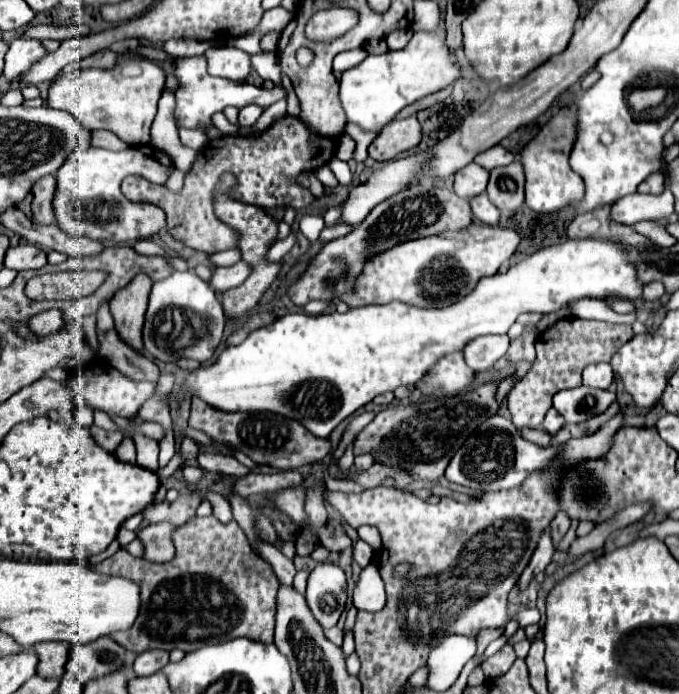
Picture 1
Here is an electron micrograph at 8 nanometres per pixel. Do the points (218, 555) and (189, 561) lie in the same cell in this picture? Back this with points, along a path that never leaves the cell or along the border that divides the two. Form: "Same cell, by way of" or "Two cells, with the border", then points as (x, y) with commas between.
Same cell, by way of (203, 564)

